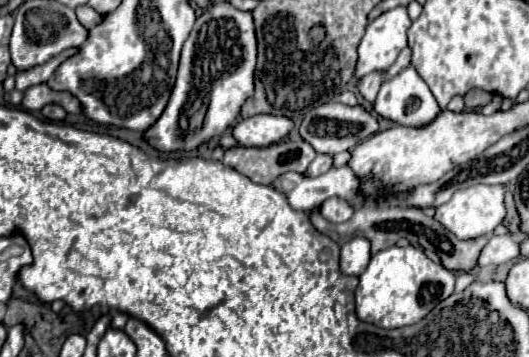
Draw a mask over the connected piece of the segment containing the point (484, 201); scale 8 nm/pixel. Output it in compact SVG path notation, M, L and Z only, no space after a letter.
M473 185L459 189L447 203L435 209L435 221L439 221L457 239L475 239L493 233L493 229L505 219L505 185Z

